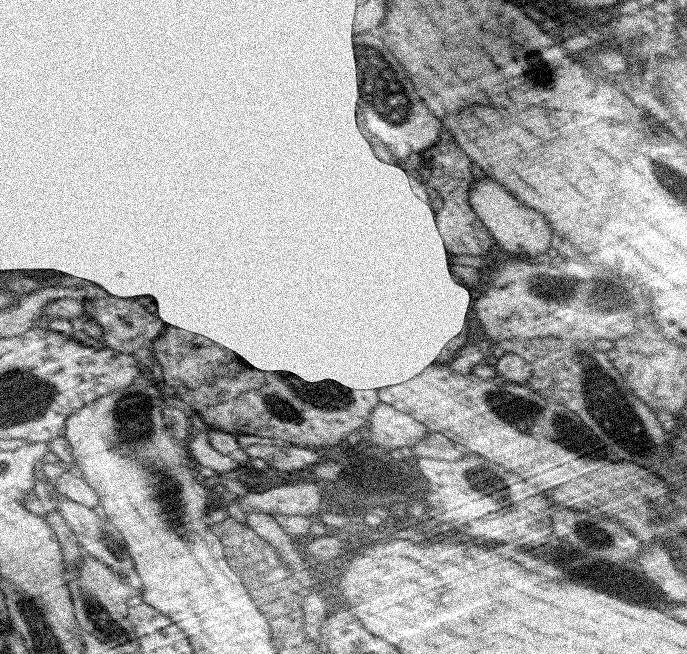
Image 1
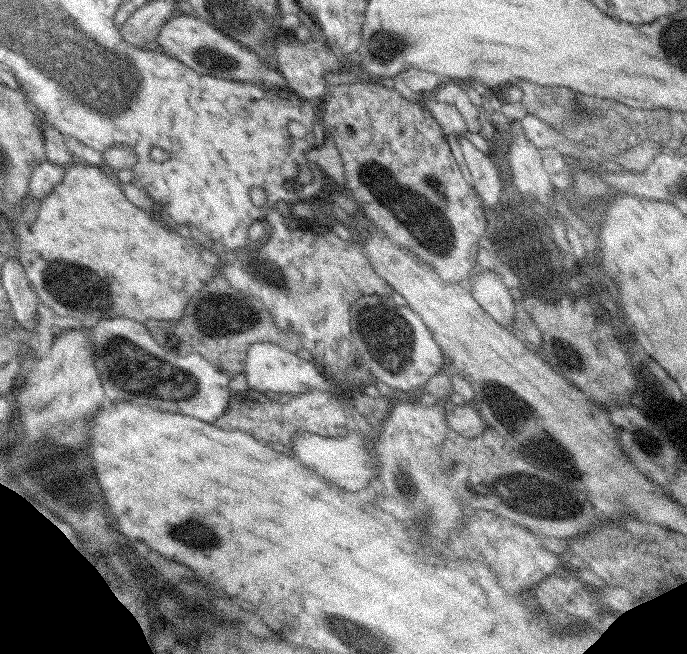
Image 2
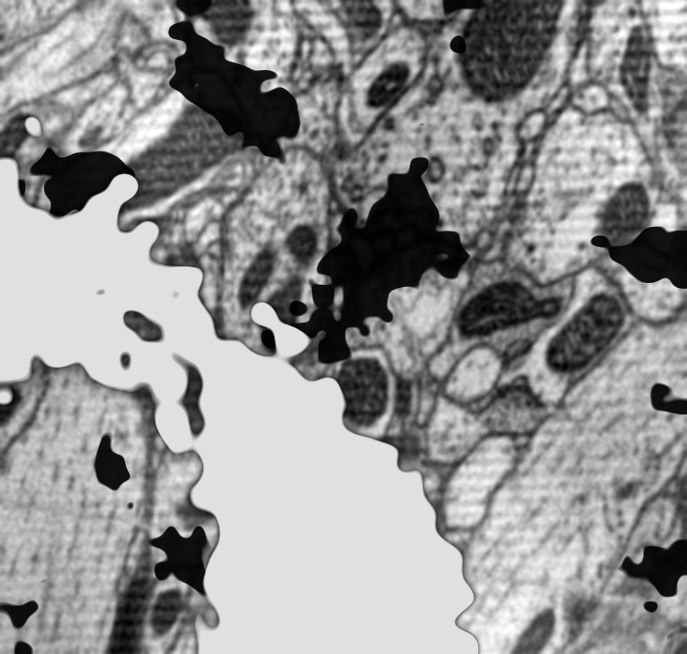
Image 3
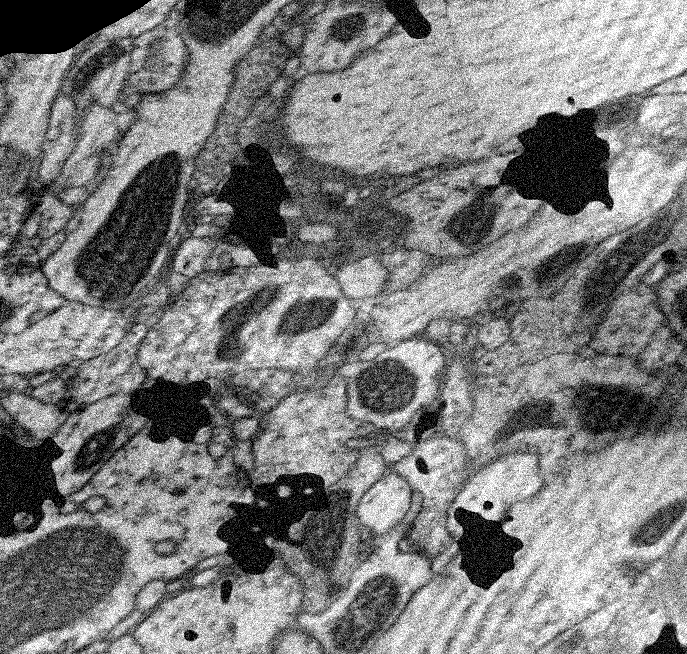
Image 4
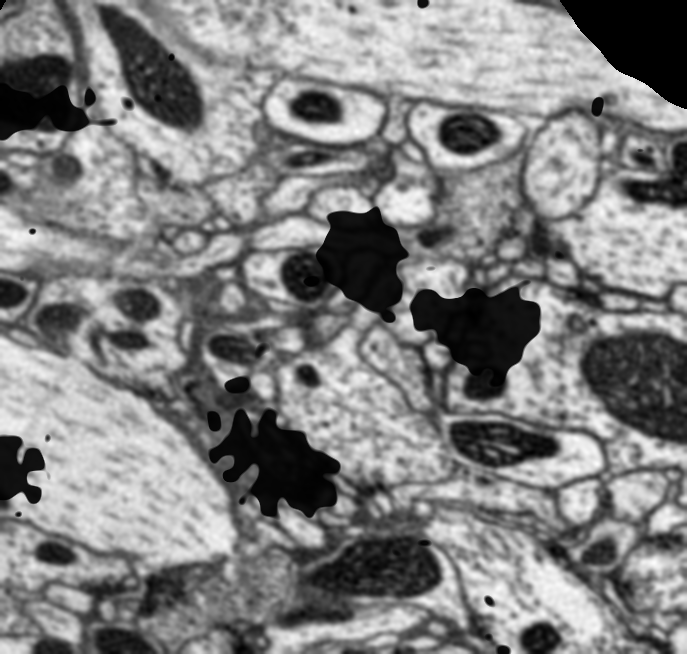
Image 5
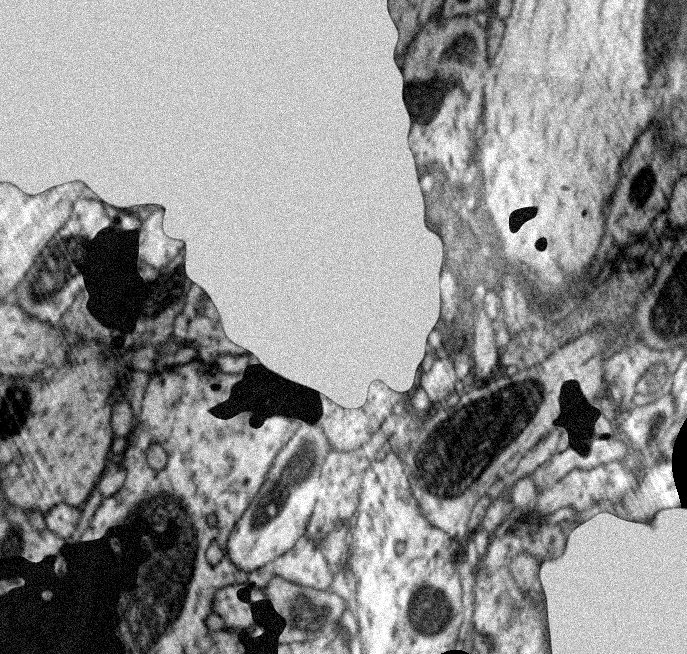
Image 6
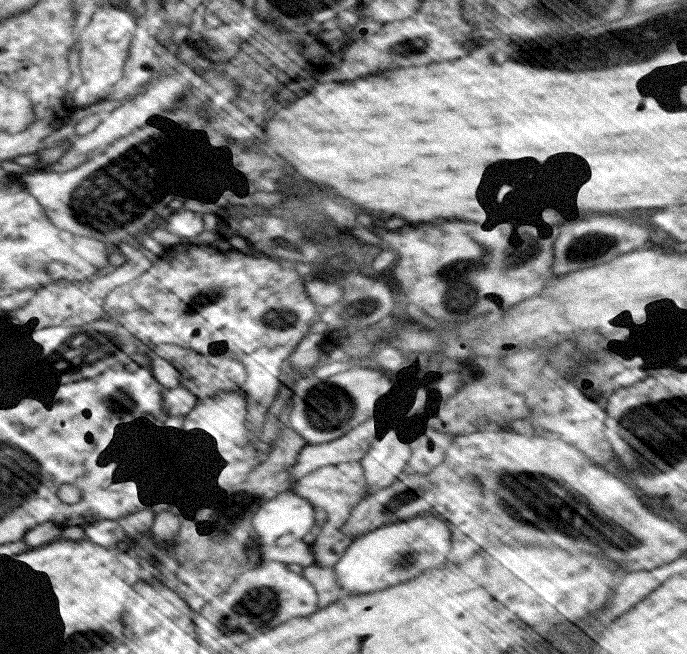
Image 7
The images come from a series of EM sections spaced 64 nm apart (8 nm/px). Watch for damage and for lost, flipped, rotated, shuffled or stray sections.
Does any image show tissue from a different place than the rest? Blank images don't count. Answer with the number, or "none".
none

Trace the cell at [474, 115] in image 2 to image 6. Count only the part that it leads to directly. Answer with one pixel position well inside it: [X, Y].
[439, 382]

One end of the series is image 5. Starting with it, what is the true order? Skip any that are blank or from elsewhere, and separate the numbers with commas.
5, 7, 6, 4, 3, 1, 2

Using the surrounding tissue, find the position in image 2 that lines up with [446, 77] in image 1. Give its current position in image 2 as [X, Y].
[170, 443]

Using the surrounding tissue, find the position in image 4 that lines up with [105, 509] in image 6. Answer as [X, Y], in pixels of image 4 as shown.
[124, 607]

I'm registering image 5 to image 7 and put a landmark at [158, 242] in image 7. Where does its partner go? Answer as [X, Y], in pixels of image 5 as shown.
[377, 503]

